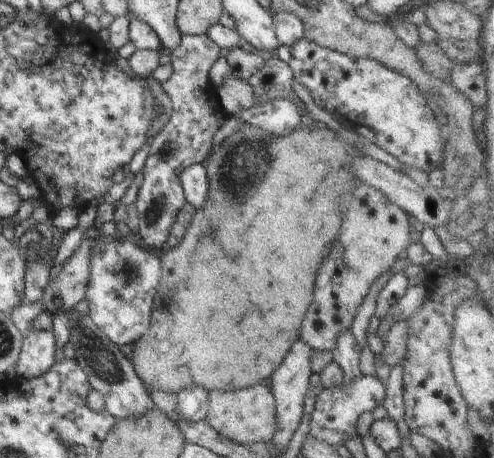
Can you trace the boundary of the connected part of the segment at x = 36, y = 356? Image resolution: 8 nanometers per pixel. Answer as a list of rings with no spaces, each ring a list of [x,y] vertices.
[[[31,330],[24,335],[16,376],[31,380],[42,376],[56,362],[56,338],[51,331]]]

